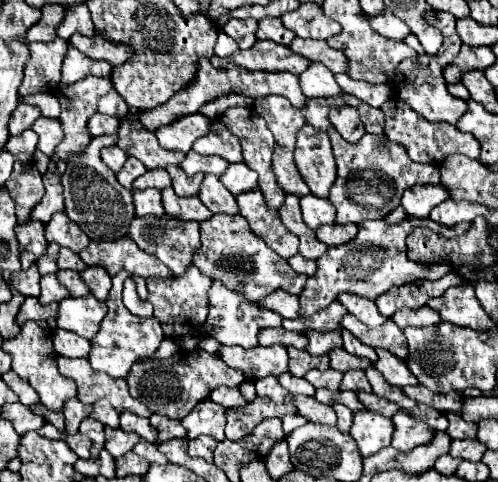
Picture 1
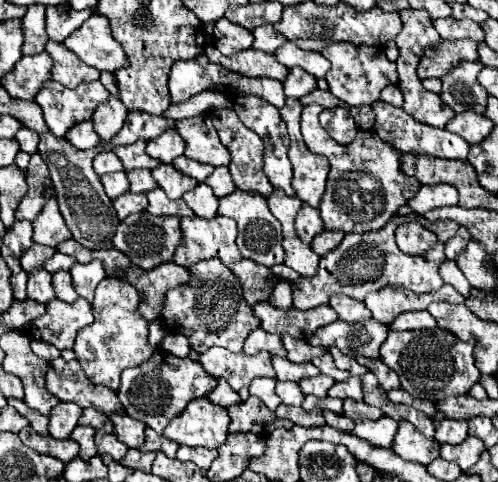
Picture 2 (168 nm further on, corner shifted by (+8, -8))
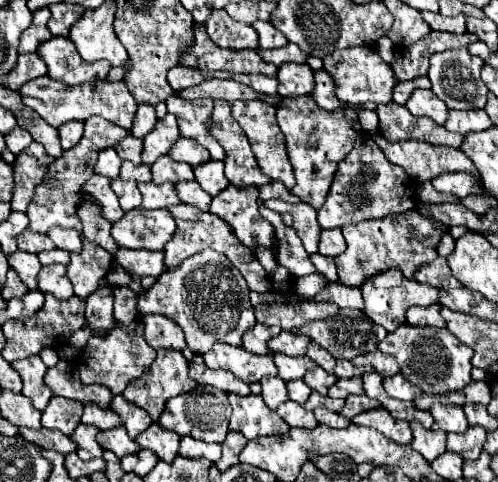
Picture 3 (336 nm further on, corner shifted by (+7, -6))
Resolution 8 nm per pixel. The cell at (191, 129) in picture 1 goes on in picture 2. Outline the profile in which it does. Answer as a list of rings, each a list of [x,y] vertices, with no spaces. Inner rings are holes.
[[[168,130],[162,136],[158,136],[156,140],[148,140],[148,154],[166,164],[170,164],[178,156],[182,156],[184,148],[186,148],[186,142],[176,130]]]

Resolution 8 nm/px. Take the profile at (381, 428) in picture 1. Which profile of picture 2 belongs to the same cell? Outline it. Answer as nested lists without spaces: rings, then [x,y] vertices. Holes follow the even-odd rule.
[[[382,416],[380,420],[360,420],[352,434],[360,440],[366,440],[374,448],[390,448],[396,434],[396,420]]]

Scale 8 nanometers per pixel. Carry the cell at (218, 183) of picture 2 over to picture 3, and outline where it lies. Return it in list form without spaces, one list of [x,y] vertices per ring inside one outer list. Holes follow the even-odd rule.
[[[209,160],[201,166],[195,166],[193,172],[195,172],[195,180],[199,182],[199,186],[211,196],[217,196],[221,190],[229,186],[229,180],[223,174],[223,162]]]

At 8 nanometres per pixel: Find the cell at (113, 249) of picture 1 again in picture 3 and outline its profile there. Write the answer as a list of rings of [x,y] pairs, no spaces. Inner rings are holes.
[[[53,226],[47,234],[55,242],[57,248],[67,250],[67,252],[81,252],[81,238],[79,238],[79,232],[77,230]]]

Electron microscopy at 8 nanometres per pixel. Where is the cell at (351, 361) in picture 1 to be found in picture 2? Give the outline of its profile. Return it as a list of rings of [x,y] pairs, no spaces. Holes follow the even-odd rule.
[[[324,352],[320,358],[316,358],[316,360],[312,360],[316,366],[318,366],[318,370],[322,372],[322,374],[326,374],[326,376],[330,376],[330,378],[334,378],[334,380],[346,380],[346,378],[350,378],[350,374],[348,372],[344,372],[344,370],[340,370],[340,368],[336,368],[336,364],[334,364],[334,360],[332,360],[332,354],[330,352]]]

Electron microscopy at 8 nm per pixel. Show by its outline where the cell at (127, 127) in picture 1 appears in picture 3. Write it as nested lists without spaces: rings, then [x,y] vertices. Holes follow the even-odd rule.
[[[125,136],[117,146],[115,152],[119,154],[121,160],[131,160],[133,164],[141,164],[141,150],[143,150],[143,140],[135,136]]]

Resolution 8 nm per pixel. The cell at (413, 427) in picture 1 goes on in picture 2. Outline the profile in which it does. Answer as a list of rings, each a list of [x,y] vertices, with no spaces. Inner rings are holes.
[[[400,420],[398,432],[396,432],[394,442],[392,442],[392,450],[398,456],[404,456],[404,460],[420,462],[426,466],[434,458],[438,458],[440,444],[436,444],[434,438],[426,438],[420,432],[416,432],[416,428],[410,422]]]

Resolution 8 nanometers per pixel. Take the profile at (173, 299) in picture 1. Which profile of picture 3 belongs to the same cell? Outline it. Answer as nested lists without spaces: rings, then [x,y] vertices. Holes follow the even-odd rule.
[[[119,246],[115,256],[117,264],[131,276],[143,278],[143,276],[161,276],[165,272],[163,268],[163,252],[153,250],[129,250],[125,246]]]

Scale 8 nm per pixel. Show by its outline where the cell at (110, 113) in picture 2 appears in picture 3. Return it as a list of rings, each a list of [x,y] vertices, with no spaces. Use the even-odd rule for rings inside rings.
[[[89,118],[89,122],[85,122],[85,132],[83,132],[83,138],[79,140],[79,144],[73,146],[71,150],[65,150],[59,158],[55,158],[51,162],[43,182],[35,188],[33,202],[27,208],[27,216],[31,220],[29,228],[35,232],[41,232],[41,234],[47,234],[47,230],[51,226],[81,230],[81,222],[77,216],[81,186],[91,178],[99,150],[113,148],[125,136],[127,136],[127,132],[121,130],[121,126],[113,126],[113,122],[105,122],[103,118]]]

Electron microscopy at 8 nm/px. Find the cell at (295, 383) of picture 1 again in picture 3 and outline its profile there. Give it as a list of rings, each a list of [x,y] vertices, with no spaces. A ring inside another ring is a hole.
[[[303,380],[287,382],[287,390],[289,390],[289,398],[291,398],[293,402],[297,402],[297,404],[303,404],[303,402],[309,398],[309,394],[313,392]]]

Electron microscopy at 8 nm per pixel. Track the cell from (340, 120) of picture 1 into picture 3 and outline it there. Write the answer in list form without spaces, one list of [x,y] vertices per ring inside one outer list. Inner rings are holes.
[[[293,96],[283,98],[277,106],[277,120],[279,128],[285,134],[285,146],[289,160],[293,164],[296,180],[291,192],[301,200],[311,204],[315,210],[319,210],[327,198],[329,186],[333,182],[333,176],[337,172],[337,164],[345,160],[345,156],[353,150],[353,144],[357,140],[357,112],[353,108],[337,108],[337,110],[323,110],[315,104],[315,100],[305,96]]]

